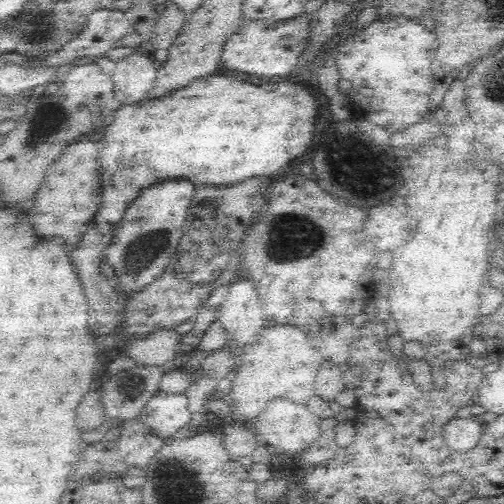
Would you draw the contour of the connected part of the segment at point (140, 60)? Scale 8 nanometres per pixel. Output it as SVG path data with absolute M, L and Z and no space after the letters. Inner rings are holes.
M138 52L119 60L112 76L114 100L120 106L134 104L149 96L158 75L159 64L151 55Z

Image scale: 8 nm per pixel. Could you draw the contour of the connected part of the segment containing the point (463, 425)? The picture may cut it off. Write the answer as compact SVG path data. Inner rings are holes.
M456 418L448 421L443 429L446 444L454 451L472 450L484 433L484 424L480 419Z

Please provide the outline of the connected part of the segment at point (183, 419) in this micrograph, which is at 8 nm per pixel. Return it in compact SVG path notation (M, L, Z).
M158 389L144 405L138 420L163 440L175 437L178 430L188 427L193 418L184 392Z

